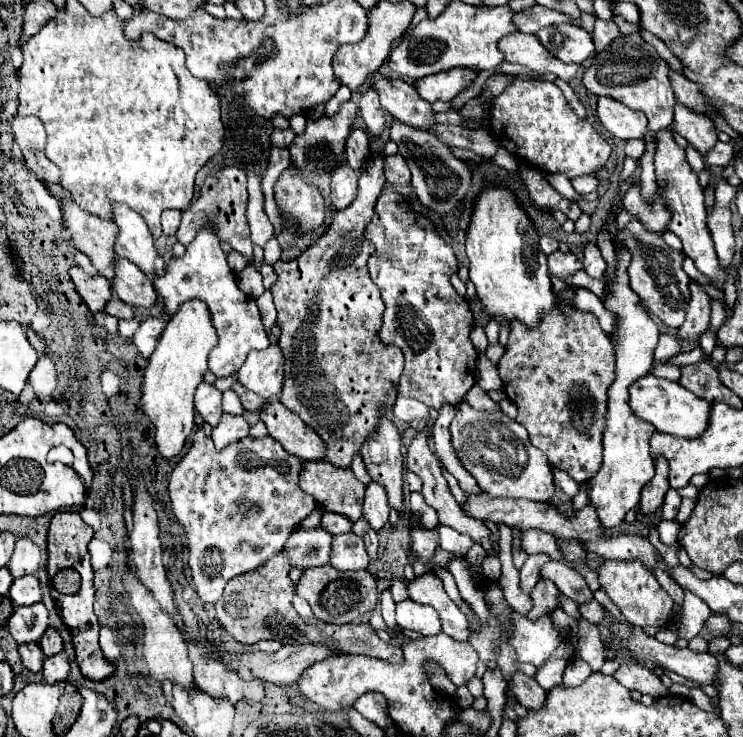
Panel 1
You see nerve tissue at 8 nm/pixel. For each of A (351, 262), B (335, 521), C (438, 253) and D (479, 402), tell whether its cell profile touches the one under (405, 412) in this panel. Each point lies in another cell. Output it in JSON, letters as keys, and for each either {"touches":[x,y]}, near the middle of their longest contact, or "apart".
{"A":{"touches":[393,404]},"B":"apart","C":{"touches":[414,398]},"D":"apart"}

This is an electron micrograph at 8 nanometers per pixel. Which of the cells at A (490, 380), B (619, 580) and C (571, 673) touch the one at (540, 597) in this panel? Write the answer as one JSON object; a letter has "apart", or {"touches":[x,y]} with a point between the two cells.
{"A":"apart","B":"apart","C":"apart"}

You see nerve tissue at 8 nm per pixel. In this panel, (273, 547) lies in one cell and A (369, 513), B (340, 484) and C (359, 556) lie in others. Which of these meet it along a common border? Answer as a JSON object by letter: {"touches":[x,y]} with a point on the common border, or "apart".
{"A":"apart","B":{"touches":[304,490]},"C":"apart"}

